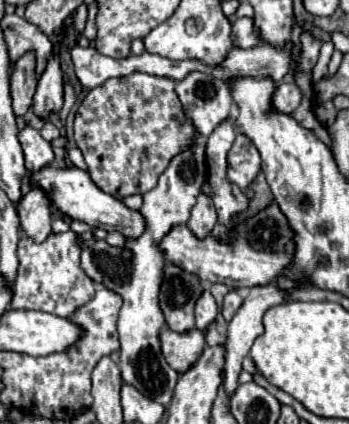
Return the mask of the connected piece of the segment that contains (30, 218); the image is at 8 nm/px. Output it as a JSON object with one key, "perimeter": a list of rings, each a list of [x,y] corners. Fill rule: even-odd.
{"perimeter":[[[32,188],[26,196],[20,198],[18,216],[20,216],[20,230],[32,238],[34,242],[44,242],[50,234],[50,200],[40,188]]]}

